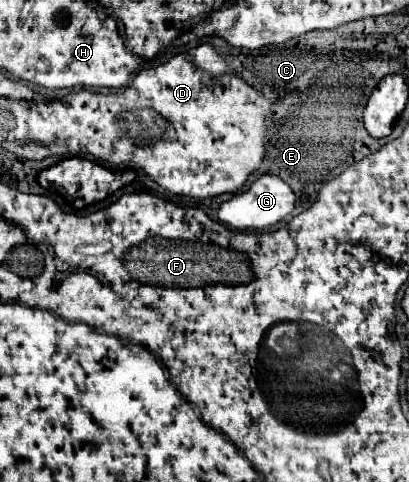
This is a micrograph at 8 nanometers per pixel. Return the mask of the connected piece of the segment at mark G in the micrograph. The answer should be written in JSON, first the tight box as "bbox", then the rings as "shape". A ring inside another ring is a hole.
{"bbox":[219,175,295,229],"shape":[[[261,175],[247,191],[233,195],[219,207],[219,221],[231,225],[233,229],[265,229],[291,215],[293,209],[295,209],[295,195],[291,187],[279,177]]]}

